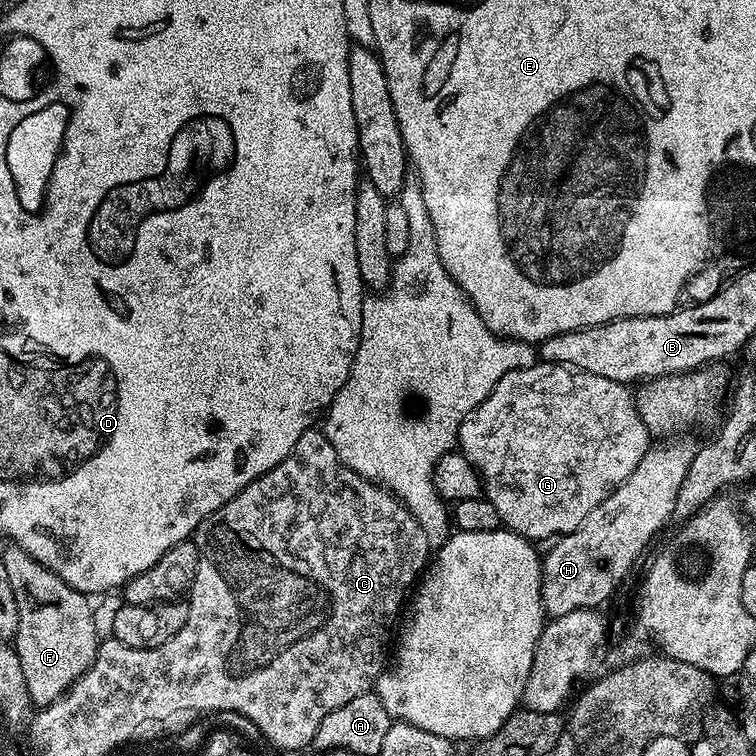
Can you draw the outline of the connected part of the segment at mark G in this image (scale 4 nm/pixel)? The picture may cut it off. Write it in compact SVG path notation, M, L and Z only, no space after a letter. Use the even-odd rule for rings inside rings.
M543 362L531 364L529 368L519 368L503 376L494 386L492 393L464 419L458 437L459 451L463 452L464 457L479 472L483 495L493 504L500 516L501 525L533 542L541 542L540 540L546 539L547 536L559 538L566 532L578 530L578 526L582 526L586 514L590 514L590 510L594 510L594 506L598 506L606 498L610 498L612 491L618 486L622 486L622 482L626 482L626 478L630 478L630 474L634 474L634 466L638 466L638 462L642 462L649 447L650 433L646 422L642 422L642 418L638 414L636 401L629 385L619 384L610 378L602 378L598 374L578 372L574 368L569 368L567 364L545 364Z

